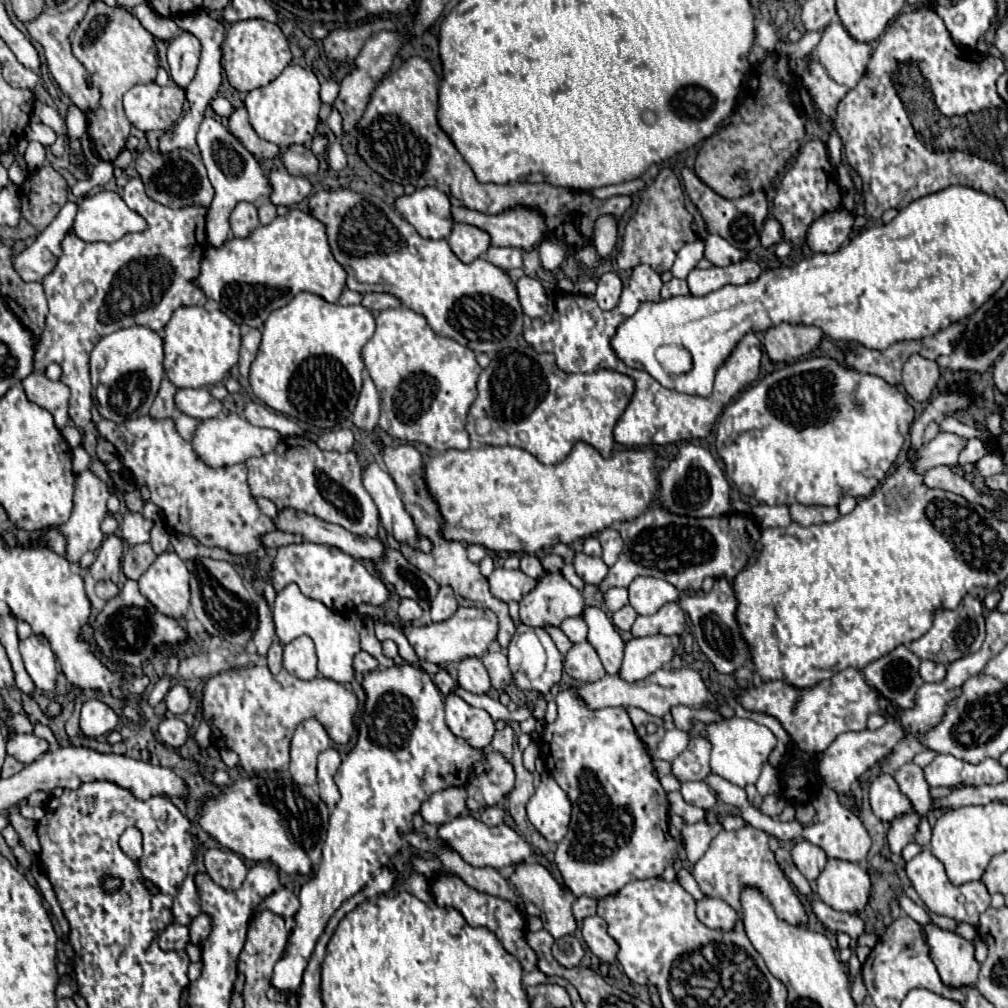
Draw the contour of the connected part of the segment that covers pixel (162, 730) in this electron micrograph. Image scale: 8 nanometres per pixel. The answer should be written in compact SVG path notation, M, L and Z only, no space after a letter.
M166 716L158 724L158 738L172 748L180 748L188 738L188 728L178 716Z

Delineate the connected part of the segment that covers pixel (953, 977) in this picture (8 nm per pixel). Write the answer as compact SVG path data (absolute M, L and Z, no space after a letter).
M924 926L930 944L930 956L938 974L948 986L974 986L980 964L974 958L974 940L942 930L938 926Z

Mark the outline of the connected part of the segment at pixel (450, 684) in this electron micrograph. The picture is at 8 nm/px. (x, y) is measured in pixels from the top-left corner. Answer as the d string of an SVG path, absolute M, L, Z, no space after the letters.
M438 672L438 674L434 676L434 684L438 686L438 690L440 690L444 696L450 694L452 688L454 688L454 680L452 680L452 676L450 676L448 672Z

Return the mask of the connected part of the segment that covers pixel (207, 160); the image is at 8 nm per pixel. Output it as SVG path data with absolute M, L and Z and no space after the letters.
M204 116L202 124L200 124L200 132L198 132L198 148L200 148L200 156L204 166L208 168L208 176L210 182L216 190L216 202L212 202L212 206L208 208L208 216L206 216L206 236L212 248L222 248L222 244L228 240L230 234L230 212L234 210L234 206L238 202L256 202L262 196L270 194L270 184L260 168L260 164L256 162L256 158L230 134L230 130L218 122L212 116Z

